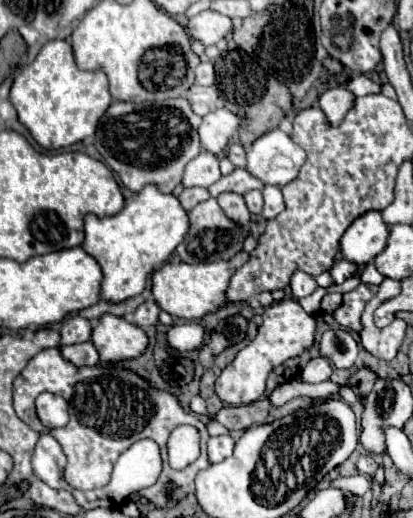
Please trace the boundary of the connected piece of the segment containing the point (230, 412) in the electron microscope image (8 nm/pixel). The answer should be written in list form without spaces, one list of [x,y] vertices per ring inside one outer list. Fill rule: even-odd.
[[[266,398],[244,404],[244,406],[226,406],[216,414],[216,420],[224,424],[228,430],[246,430],[260,422],[266,422],[270,410],[270,402]]]

